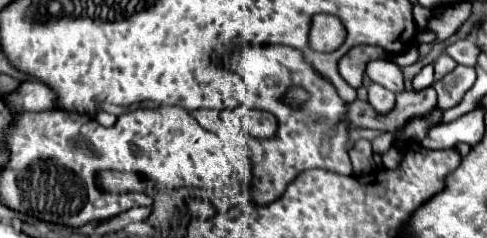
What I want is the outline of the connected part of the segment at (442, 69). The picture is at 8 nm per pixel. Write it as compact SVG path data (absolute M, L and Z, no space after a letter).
M442 53L434 65L434 79L442 79L446 73L450 73L456 67L456 61L452 61L446 53Z

